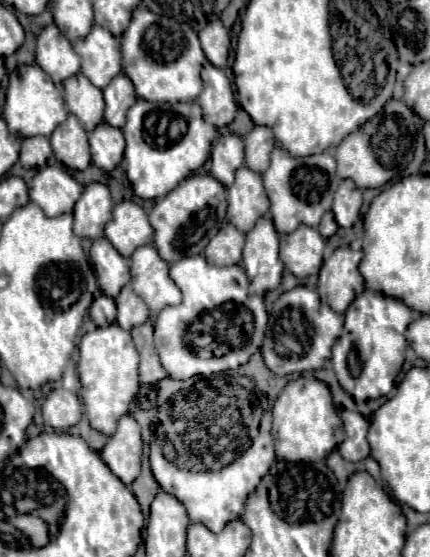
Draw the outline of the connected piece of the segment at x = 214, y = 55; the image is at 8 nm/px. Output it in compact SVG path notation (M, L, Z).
M210 20L210 24L200 30L198 37L206 58L216 68L226 68L230 52L230 34L224 24L220 20Z

